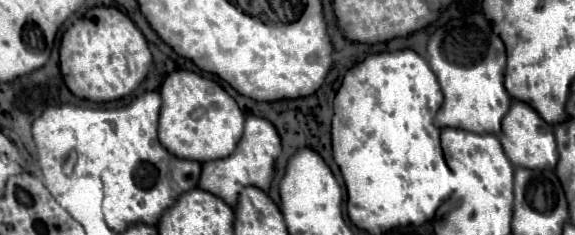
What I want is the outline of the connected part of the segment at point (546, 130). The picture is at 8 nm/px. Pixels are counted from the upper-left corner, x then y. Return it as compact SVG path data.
M513 101L509 113L501 121L501 133L497 135L505 155L515 167L527 167L527 169L555 169L557 165L557 145L553 127L541 119L541 115L523 101Z

